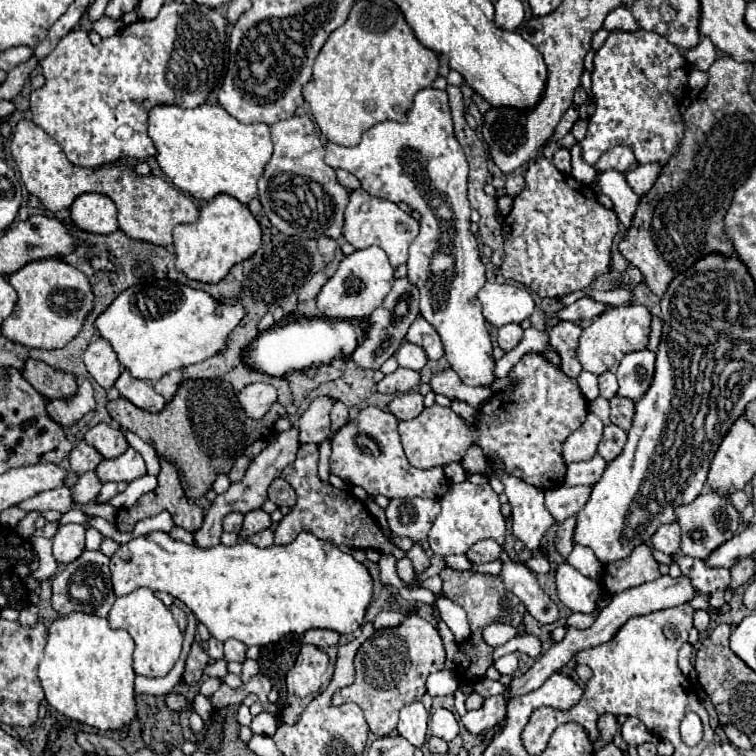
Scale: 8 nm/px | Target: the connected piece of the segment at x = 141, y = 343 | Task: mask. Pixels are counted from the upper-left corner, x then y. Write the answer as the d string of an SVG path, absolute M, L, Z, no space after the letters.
M159 280L153 284L137 284L123 290L109 304L109 308L95 318L95 328L99 336L111 344L119 364L127 368L131 376L139 380L159 380L163 374L171 370L203 362L205 358L221 352L225 348L227 334L241 322L241 318L243 318L243 308L239 304L225 306L203 290L195 290L191 286L171 280Z

